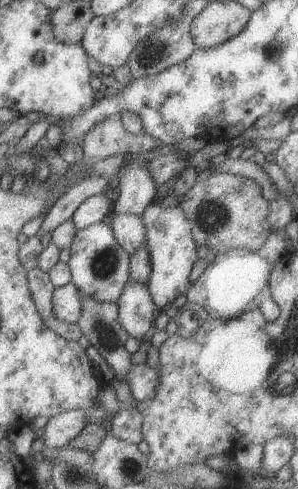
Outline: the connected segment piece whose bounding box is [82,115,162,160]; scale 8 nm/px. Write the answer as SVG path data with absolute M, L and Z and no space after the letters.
M118 115L105 118L90 128L84 135L82 143L83 154L93 160L114 155L136 155L162 145L146 132L140 134L128 132Z

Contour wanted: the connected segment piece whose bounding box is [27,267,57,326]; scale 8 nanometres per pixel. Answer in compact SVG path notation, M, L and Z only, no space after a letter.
M36 267L27 271L27 277L32 298L38 307L42 320L48 326L52 326L57 316L53 311L52 297L55 286L52 284L50 275Z

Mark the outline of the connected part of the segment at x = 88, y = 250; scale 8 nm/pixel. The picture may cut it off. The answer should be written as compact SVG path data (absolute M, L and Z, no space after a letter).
M102 220L79 230L71 244L71 257L67 265L71 268L73 283L86 297L101 303L116 303L129 281L129 258L120 246L108 220Z

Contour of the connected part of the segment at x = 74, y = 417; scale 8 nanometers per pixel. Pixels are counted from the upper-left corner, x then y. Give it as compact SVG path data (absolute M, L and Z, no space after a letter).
M82 409L51 416L44 427L46 446L60 448L70 444L87 424L87 412Z

